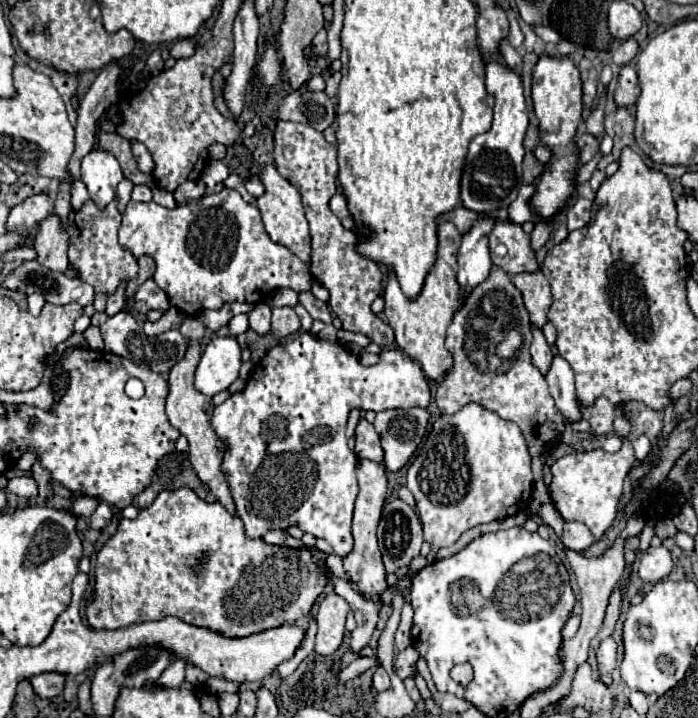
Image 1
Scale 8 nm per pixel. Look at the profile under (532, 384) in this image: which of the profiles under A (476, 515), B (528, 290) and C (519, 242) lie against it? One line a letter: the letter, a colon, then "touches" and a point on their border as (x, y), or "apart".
A: touches (496, 415)
B: touches (522, 299)
C: touches (502, 269)

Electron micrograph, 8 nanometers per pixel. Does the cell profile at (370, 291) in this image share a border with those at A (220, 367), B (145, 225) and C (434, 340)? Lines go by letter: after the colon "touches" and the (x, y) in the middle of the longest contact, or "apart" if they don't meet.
A: apart
B: touches (310, 271)
C: touches (390, 327)

